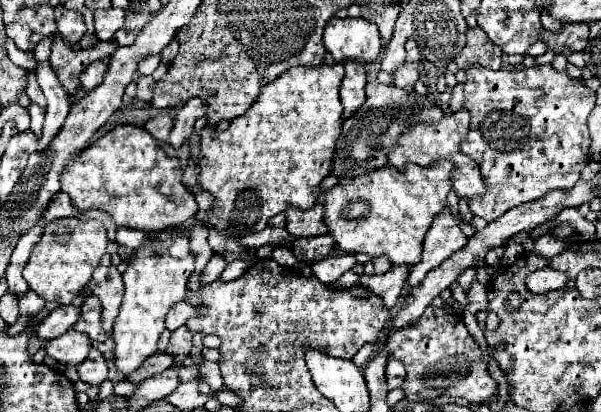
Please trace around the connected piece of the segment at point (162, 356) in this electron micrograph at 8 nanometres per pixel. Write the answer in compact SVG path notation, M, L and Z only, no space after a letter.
M159 351L159 353L155 353L155 355L151 355L151 357L149 357L149 359L147 359L135 373L131 373L131 377L127 377L127 379L133 381L133 383L141 383L143 379L161 373L163 369L171 367L173 363L175 363L175 357L173 357L171 353Z

